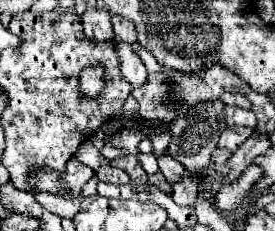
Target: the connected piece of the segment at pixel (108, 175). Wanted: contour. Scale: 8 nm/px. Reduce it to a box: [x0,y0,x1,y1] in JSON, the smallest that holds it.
[96,165,130,185]

